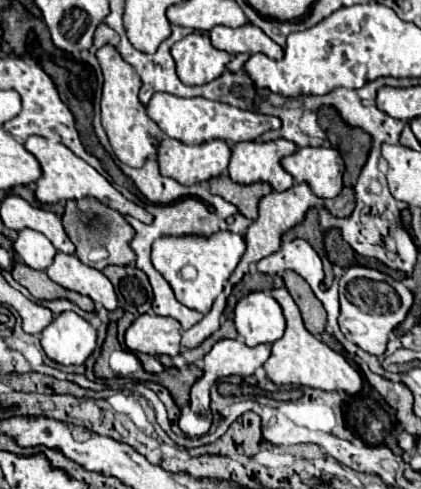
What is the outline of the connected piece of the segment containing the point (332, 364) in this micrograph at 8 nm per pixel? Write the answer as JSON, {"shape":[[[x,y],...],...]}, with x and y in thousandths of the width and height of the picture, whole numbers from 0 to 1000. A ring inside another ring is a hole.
{"shape":[[[667,587],[667,591],[648,591],[644,603],[677,640],[682,673],[677,673],[677,685],[644,706],[644,726],[625,746],[625,755],[634,759],[634,771],[658,787],[691,783],[691,787],[729,787],[729,791],[748,791],[748,796],[767,796],[767,800],[810,796],[834,808],[853,804],[857,787],[862,787],[862,771],[853,767],[853,759],[838,755],[815,726],[781,714],[767,697],[758,697],[748,685],[739,685],[724,673],[724,665],[715,656],[715,640],[710,640],[701,616],[691,611],[686,595]]]}

